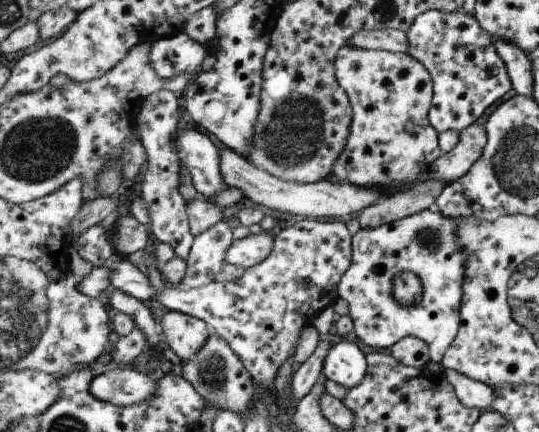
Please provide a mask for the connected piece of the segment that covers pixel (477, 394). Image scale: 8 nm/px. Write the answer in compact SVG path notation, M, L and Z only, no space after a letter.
M448 369L445 372L464 406L479 408L482 411L491 409L492 403L496 398L496 391L490 385L471 379L452 369Z

